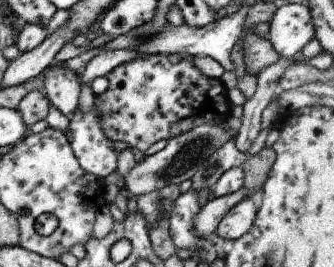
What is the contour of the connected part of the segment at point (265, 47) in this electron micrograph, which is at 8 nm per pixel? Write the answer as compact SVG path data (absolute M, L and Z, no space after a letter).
M254 27L246 28L244 36L242 36L242 62L244 63L245 72L252 75L262 72L262 68L268 68L268 64L274 64L274 60L278 60L279 54L274 52L274 48L270 46L270 41L266 38L260 38Z

